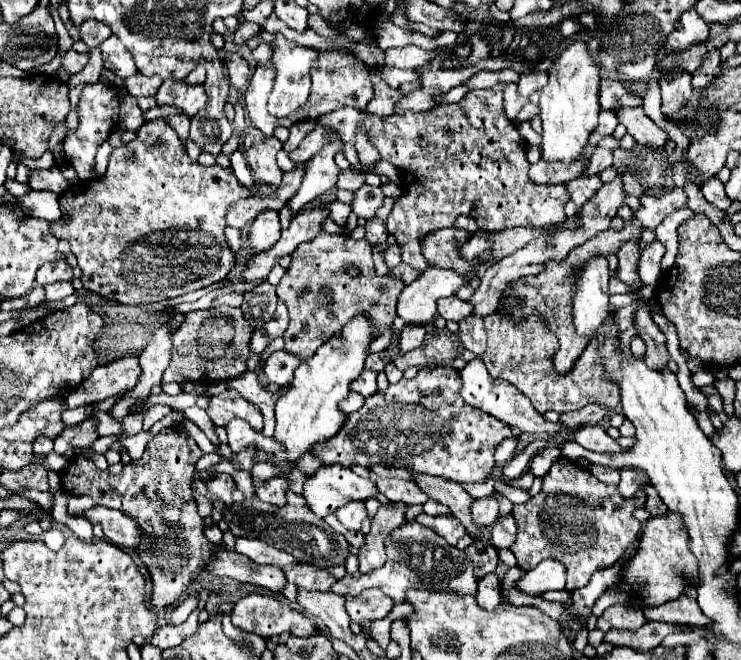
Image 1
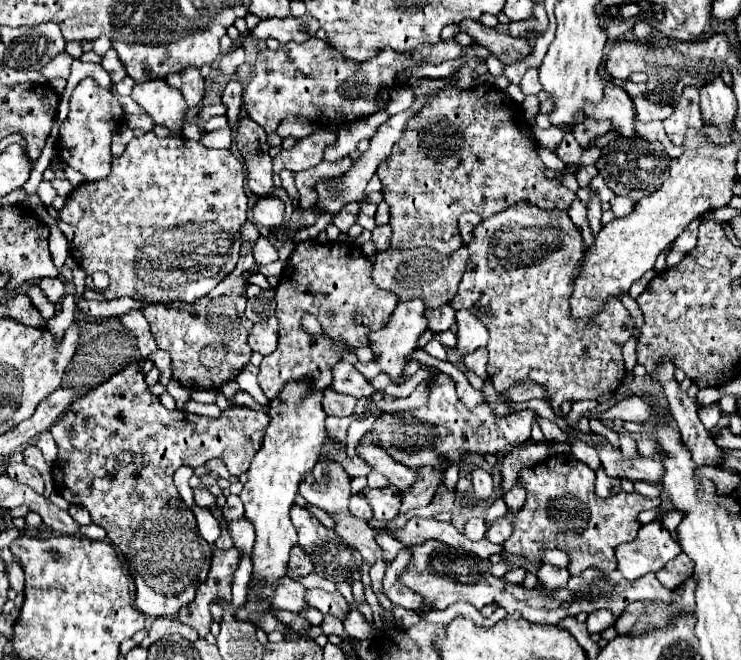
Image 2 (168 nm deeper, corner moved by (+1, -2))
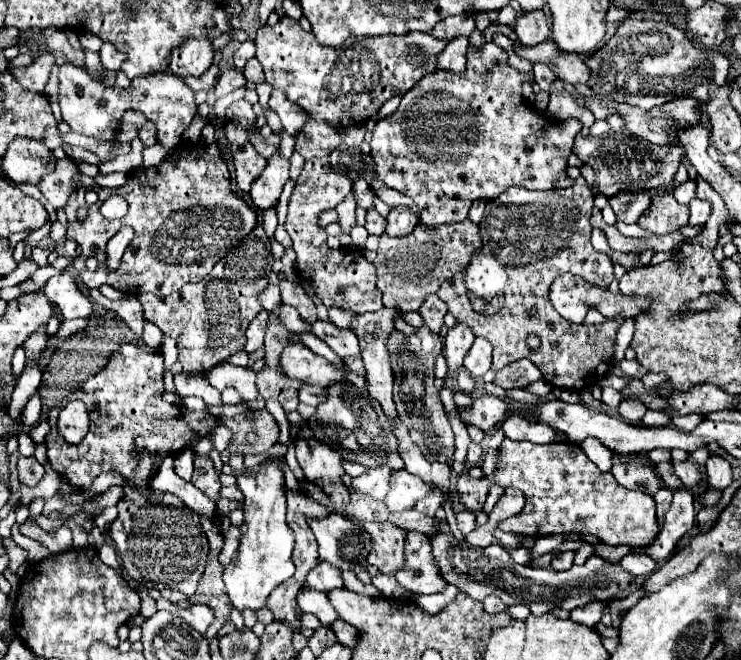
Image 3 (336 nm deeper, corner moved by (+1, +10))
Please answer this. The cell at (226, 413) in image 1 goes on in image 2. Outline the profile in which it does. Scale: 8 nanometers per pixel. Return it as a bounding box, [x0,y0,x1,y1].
[50,360,270,618]

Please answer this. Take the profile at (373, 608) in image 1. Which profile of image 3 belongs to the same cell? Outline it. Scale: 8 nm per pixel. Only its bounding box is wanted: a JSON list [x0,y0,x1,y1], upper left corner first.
[396,534,448,594]

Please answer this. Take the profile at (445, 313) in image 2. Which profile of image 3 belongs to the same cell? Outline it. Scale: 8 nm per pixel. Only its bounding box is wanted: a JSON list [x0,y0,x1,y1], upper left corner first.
[418,294,446,332]

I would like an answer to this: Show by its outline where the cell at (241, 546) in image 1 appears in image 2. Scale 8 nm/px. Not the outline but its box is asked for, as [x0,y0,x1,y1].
[298,572,336,590]

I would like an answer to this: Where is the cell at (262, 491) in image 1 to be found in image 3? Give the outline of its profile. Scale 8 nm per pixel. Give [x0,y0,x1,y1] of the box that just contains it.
[222,458,294,612]

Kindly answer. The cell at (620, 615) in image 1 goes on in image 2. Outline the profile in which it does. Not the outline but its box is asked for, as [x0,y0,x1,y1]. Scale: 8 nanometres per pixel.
[586,608,616,634]

